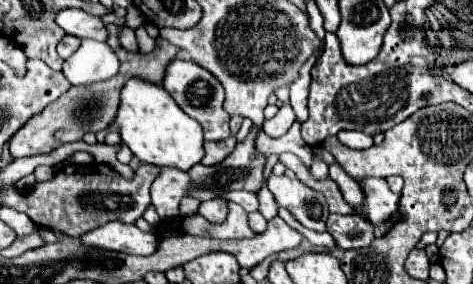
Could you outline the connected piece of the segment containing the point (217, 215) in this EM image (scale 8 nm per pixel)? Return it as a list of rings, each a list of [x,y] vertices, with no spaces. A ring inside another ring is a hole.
[[[221,197],[203,201],[203,203],[199,205],[199,213],[201,213],[205,219],[213,221],[213,223],[221,223],[221,221],[225,221],[225,217],[227,217],[227,213],[229,213],[229,201],[227,201],[227,199],[221,199]]]

